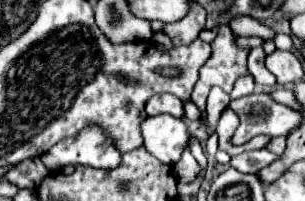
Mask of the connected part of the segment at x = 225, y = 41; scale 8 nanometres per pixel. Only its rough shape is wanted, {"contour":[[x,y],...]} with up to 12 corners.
{"contour":[[224,24],[200,70],[191,100],[206,120],[212,86],[232,92],[248,74],[246,56]]}

